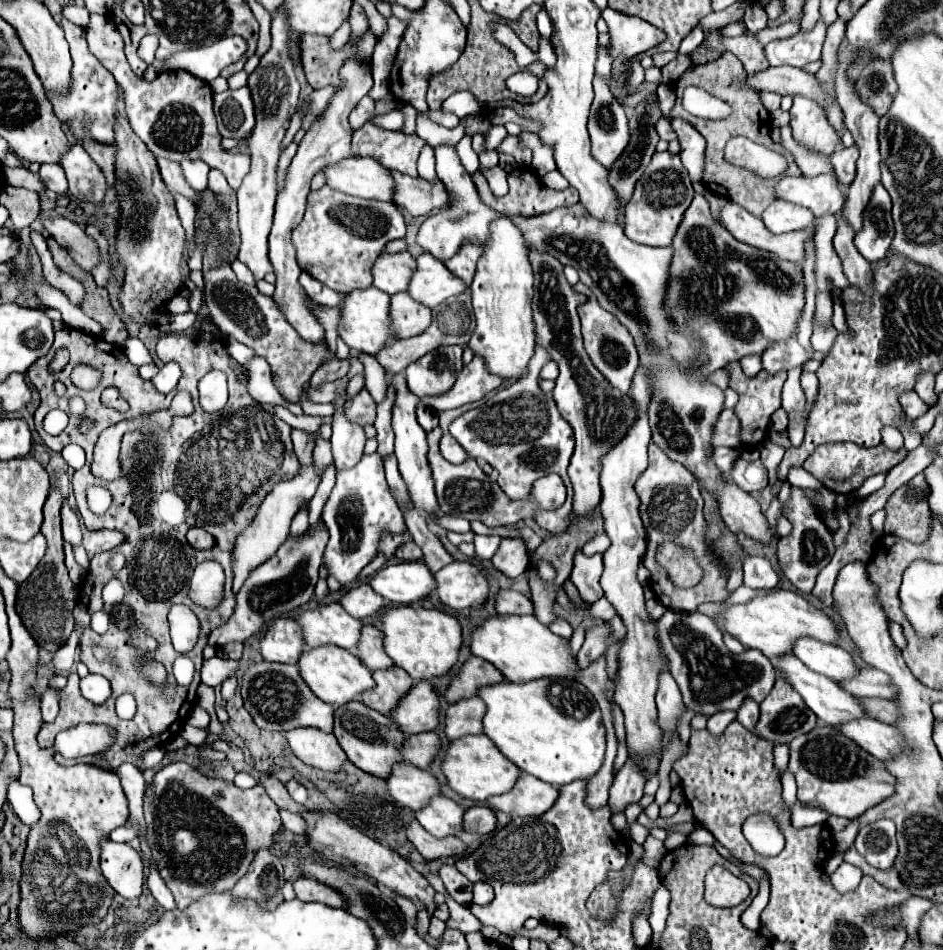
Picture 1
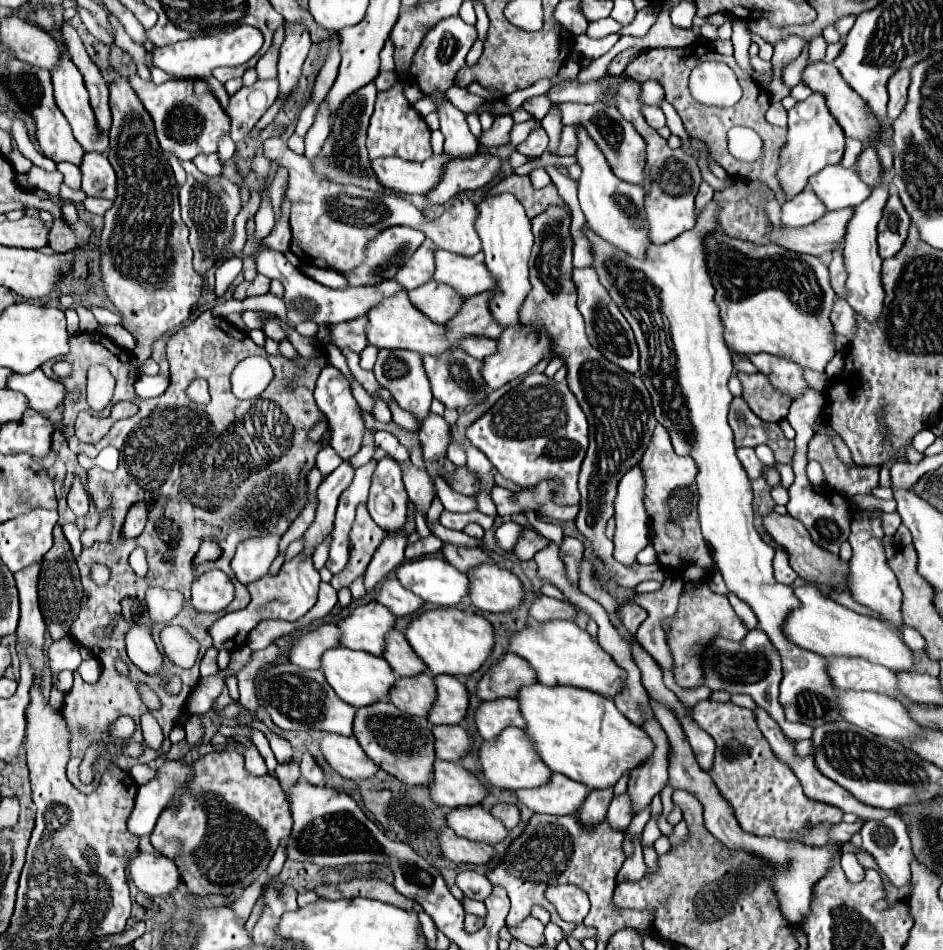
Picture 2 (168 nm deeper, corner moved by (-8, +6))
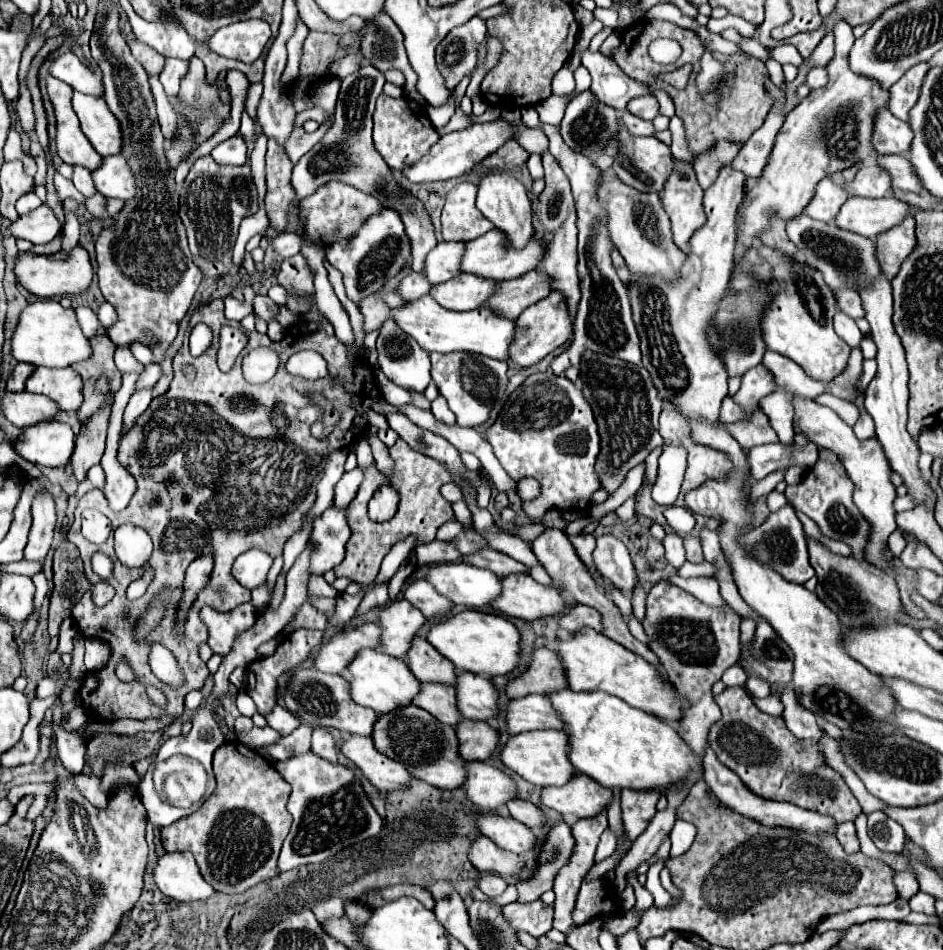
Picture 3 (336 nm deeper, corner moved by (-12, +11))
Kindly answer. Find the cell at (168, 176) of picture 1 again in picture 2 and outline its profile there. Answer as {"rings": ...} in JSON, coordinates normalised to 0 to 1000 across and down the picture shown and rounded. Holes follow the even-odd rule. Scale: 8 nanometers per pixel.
{"rings":[[[192,171],[192,175],[198,181],[200,192],[190,202],[190,213],[192,213],[192,229],[200,238],[203,248],[203,261],[207,265],[205,280],[207,284],[215,291],[220,288],[232,274],[232,267],[236,265],[236,259],[247,246],[247,232],[256,221],[256,208],[253,208],[253,196],[247,192],[241,192],[239,187],[222,187],[215,185],[205,171]]]}

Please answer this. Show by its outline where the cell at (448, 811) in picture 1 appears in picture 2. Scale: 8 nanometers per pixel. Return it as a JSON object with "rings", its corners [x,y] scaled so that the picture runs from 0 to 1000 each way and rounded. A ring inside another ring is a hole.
{"rings":[[[508,846],[478,853],[474,857],[474,869],[491,882],[508,884],[514,888],[531,886],[538,880],[533,867],[527,861],[523,861],[519,855],[514,855]]]}

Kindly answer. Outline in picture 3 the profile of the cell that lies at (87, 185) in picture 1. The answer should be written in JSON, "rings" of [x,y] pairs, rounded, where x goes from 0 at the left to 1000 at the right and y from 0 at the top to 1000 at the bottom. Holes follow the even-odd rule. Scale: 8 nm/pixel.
{"rings":[[[118,163],[109,167],[109,174],[99,180],[101,197],[111,207],[122,209],[141,209],[143,207],[143,186],[130,163]]]}

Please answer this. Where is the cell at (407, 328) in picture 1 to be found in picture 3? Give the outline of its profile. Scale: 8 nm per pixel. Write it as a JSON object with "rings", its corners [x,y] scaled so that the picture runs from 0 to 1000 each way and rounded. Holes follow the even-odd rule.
{"rings":[[[489,287],[457,304],[457,313],[478,327],[499,327],[516,317],[516,311],[525,304],[527,296],[506,294],[506,289]]]}

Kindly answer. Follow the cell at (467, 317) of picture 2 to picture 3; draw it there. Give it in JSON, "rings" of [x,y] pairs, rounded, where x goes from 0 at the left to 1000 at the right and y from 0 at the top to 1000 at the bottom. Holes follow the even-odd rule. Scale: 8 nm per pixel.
{"rings":[[[561,285],[548,294],[533,296],[519,313],[514,323],[533,329],[540,336],[548,336],[561,321],[578,315],[584,308],[584,294],[576,285]]]}

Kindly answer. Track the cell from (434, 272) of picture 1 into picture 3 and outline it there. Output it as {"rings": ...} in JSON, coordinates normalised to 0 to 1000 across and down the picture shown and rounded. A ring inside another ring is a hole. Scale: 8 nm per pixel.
{"rings":[[[521,241],[512,249],[495,256],[493,268],[489,275],[489,285],[502,287],[502,289],[508,289],[514,294],[533,296],[533,294],[546,294],[546,292],[567,283],[567,277],[572,277],[572,273],[576,273],[576,260],[572,260],[572,256],[567,256],[567,247],[563,249],[563,256],[559,256],[559,260],[546,264],[546,260],[538,260],[538,249],[531,243]]]}

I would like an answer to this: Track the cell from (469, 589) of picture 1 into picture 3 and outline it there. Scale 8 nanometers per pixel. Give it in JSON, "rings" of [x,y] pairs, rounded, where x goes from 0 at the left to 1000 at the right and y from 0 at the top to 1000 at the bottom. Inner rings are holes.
{"rings":[[[559,603],[540,605],[531,612],[533,612],[533,624],[523,635],[523,639],[540,649],[567,654],[584,647],[595,647],[601,641],[591,620],[582,616],[572,616]]]}

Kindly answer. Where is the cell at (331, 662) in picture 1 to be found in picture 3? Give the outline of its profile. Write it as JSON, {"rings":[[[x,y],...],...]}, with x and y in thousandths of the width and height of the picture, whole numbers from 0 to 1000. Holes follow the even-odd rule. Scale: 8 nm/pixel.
{"rings":[[[385,683],[368,702],[368,706],[372,708],[370,719],[372,719],[372,734],[376,736],[376,740],[396,746],[402,753],[421,748],[427,742],[429,744],[436,742],[438,734],[446,725],[446,719],[440,715],[440,711],[436,708],[429,696],[415,689],[406,689],[404,685],[396,685],[396,683]]]}

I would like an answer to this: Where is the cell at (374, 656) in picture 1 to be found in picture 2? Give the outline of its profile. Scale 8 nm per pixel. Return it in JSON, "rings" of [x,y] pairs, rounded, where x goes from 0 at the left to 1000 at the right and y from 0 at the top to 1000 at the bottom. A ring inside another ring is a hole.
{"rings":[[[417,665],[410,667],[410,678],[406,684],[406,693],[413,697],[413,701],[417,703],[417,707],[421,712],[440,712],[444,707],[451,707],[451,699],[444,697],[444,693],[440,691],[440,686],[436,684],[436,680],[432,678],[429,669],[425,665],[421,665],[421,676],[417,672]]]}

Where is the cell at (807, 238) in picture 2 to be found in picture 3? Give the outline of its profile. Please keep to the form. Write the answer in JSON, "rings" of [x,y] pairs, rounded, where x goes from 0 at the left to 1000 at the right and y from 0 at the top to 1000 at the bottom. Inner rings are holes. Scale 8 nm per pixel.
{"rings":[[[900,207],[885,228],[885,237],[917,249],[930,249],[932,245],[951,239],[962,226],[968,226],[968,220],[949,207]]]}

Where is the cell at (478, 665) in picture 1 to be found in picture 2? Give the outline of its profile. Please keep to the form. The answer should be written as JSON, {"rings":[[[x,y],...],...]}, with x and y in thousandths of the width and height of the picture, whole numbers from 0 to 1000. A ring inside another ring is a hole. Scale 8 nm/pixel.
{"rings":[[[536,688],[506,718],[506,735],[508,737],[525,737],[533,733],[546,735],[552,722],[561,722],[565,718],[567,707],[563,705],[563,701],[546,688]]]}

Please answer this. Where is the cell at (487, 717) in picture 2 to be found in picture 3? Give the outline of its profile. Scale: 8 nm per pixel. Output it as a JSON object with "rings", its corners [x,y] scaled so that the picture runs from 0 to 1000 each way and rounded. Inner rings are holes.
{"rings":[[[559,732],[540,740],[538,767],[542,774],[567,767],[597,767],[597,759],[578,732]]]}

